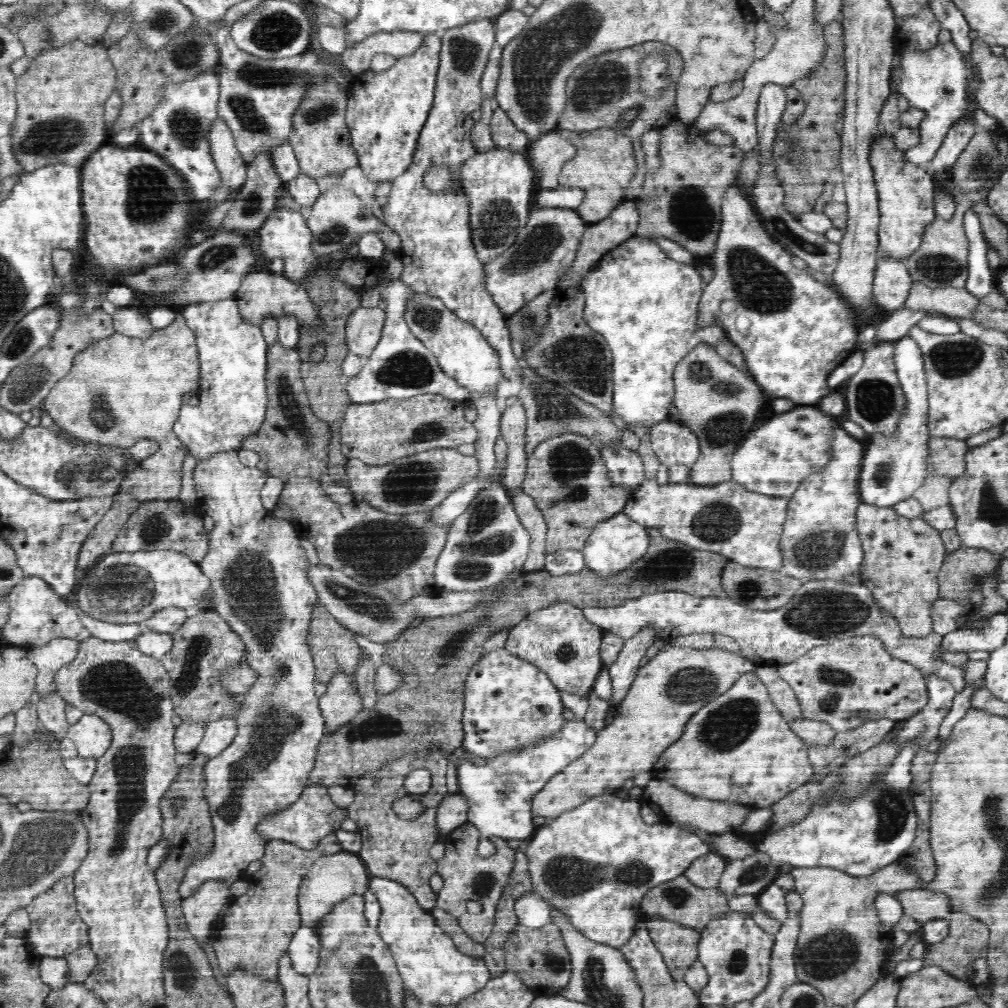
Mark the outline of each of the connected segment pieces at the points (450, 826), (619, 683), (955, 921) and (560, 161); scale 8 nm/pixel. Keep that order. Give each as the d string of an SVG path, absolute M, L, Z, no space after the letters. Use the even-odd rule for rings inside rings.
M448 792L438 808L437 823L437 840L442 840L461 824L468 823L468 799L464 798L460 792L455 794Z
M646 626L638 630L638 634L626 640L618 658L608 667L608 674L611 678L612 698L610 698L610 709L606 716L606 724L612 722L616 714L615 708L630 690L632 681L640 671L640 660L644 658L650 646L654 646L655 630L653 626Z
M950 912L949 934L940 943L928 946L923 959L924 967L936 965L951 973L971 981L966 975L966 966L972 964L989 944L987 924L968 913Z
M562 129L543 134L527 148L530 153L532 167L540 173L538 189L554 190L558 184L558 176L562 166L568 162L577 151L575 146L565 139Z

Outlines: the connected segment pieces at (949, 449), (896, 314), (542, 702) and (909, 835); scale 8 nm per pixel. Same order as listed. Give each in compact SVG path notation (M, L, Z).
M931 437L928 445L931 450L931 464L934 464L938 474L959 478L966 470L970 448L965 440Z
M904 305L896 311L892 311L892 314L877 326L877 333L873 340L862 342L862 344L859 344L859 348L865 351L876 343L896 342L902 337L908 337L909 330L929 314L932 313L913 311Z
M503 646L481 656L468 673L464 691L462 747L466 751L474 752L480 758L491 757L502 749L507 751L528 743L541 741L544 737L560 729L565 723L562 715L565 706L562 697L560 697L560 691L552 684L550 677L536 668L535 664L528 663Z
M936 675L925 677L929 692L927 703L914 716L898 722L896 731L899 733L893 739L893 744L897 746L897 753L889 765L883 771L878 771L869 785L851 799L836 799L834 797L836 787L826 791L821 797L816 797L805 817L783 827L773 828L757 844L757 850L768 854L778 868L784 864L793 868L829 867L852 877L864 879L898 861L906 851L911 849L915 842L916 827L919 822L918 812L915 810L910 793L910 788L914 783L911 776L911 764L920 750L939 738L939 728L946 714L950 712L953 698L957 693L952 683L946 679L936 678Z

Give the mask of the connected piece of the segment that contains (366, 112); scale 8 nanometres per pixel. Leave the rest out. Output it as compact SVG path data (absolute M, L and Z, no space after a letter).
M434 32L426 33L416 52L396 58L396 61L389 68L382 69L380 72L368 69L366 72L352 76L346 89L348 100L345 119L352 139L352 146L358 155L359 165L368 180L376 184L378 182L393 182L412 162L422 127L427 122L433 105L442 50L442 35Z

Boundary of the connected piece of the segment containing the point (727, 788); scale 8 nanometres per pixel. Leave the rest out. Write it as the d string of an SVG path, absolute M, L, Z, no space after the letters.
M748 672L740 676L728 692L716 697L691 716L682 738L676 740L672 748L667 748L668 752L660 756L650 773L652 778L666 780L695 797L704 796L708 800L736 803L755 809L766 808L812 778L815 771L809 760L808 749L808 745L792 732L783 713L775 707L767 685L756 672Z

